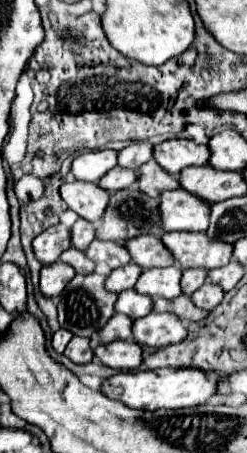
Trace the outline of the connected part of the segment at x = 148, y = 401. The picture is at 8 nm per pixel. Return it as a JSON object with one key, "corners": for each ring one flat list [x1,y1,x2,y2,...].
{"corners":[[159,368,147,372,119,372,101,384,101,392,113,400,121,400,129,408,159,410,159,408,191,408,205,404,215,394,217,374,209,374,197,368]]}

